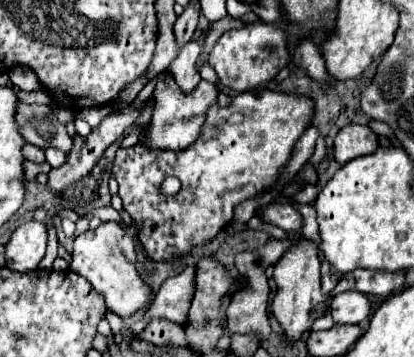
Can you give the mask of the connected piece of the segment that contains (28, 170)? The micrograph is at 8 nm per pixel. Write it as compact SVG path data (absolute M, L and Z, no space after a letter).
M26 161L26 163L24 163L24 173L26 173L26 179L34 181L38 173L48 173L48 163L36 165L36 163L30 163L30 161Z

